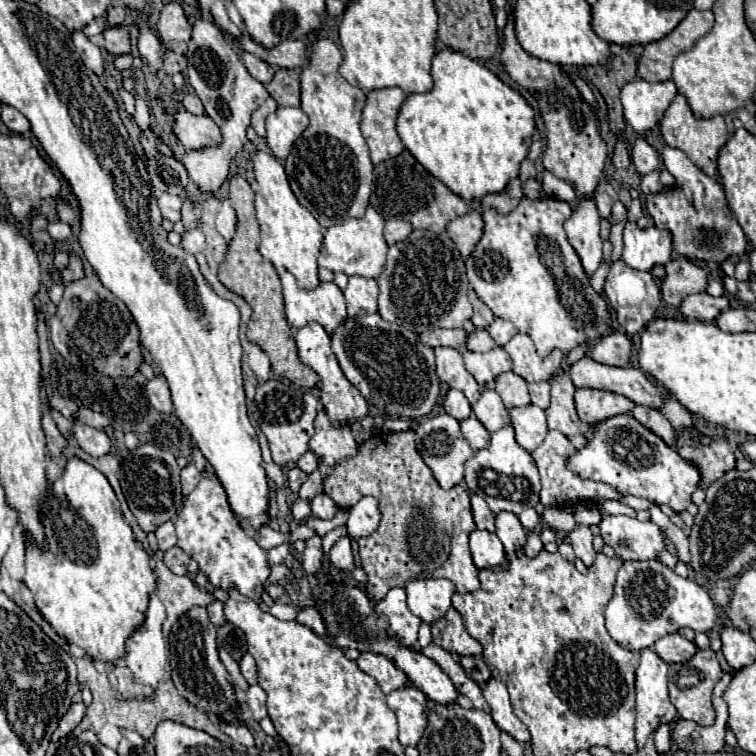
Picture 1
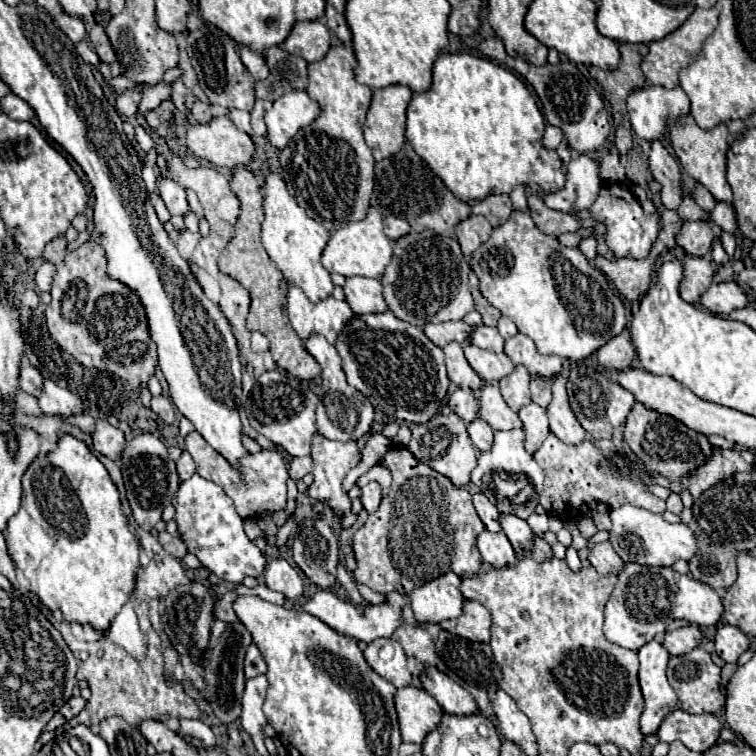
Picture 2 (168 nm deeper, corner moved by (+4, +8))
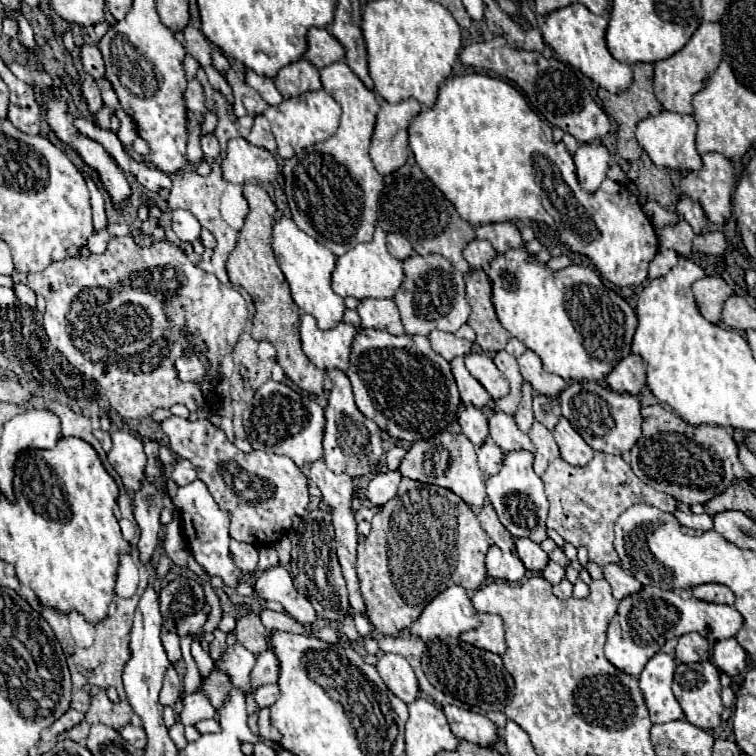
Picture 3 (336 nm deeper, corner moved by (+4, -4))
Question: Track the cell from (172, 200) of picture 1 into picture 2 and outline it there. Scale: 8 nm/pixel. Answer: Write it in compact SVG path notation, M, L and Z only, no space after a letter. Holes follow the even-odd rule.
M160 178L158 180L158 192L160 192L160 198L164 200L164 204L172 216L174 214L184 216L190 210L188 202L186 202L186 192L178 182L174 182L170 178Z

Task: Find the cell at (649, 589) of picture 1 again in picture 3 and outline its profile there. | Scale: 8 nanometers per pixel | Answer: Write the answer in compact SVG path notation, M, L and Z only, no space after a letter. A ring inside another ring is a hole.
M646 586L642 592L624 598L618 606L616 616L610 620L608 640L606 640L606 658L618 670L638 678L646 662L662 650L666 640L678 638L688 632L698 632L708 642L716 642L722 638L736 636L742 624L744 624L742 614L732 606L702 602L696 598L682 600L674 592L664 592L660 588Z

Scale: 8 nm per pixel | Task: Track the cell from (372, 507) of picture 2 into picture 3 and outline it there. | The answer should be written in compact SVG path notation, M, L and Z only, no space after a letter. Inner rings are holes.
M398 470L394 472L384 472L384 474L378 474L370 480L368 484L368 490L366 490L366 498L378 506L386 504L390 498L396 496L398 492L398 484L402 480L402 474Z

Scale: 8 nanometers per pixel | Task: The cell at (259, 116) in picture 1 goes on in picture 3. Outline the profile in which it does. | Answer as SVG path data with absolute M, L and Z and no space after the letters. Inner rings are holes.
M256 116L254 126L252 126L252 130L250 130L246 140L250 144L254 144L254 146L260 146L260 148L266 148L270 152L276 152L276 140L274 140L274 134L272 134L270 122L264 116Z

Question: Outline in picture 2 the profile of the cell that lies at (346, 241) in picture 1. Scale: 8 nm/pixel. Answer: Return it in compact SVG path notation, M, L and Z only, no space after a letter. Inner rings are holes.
M370 208L364 220L346 224L330 234L330 240L322 252L322 266L328 272L338 272L342 276L366 276L380 278L386 264L392 258L392 240L382 232L382 214Z

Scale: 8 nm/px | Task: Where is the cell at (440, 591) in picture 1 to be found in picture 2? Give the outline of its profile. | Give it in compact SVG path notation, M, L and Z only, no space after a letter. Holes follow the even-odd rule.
M446 572L420 588L414 588L410 598L410 608L418 622L438 624L448 618L458 618L462 614L464 596L460 592L460 576Z

